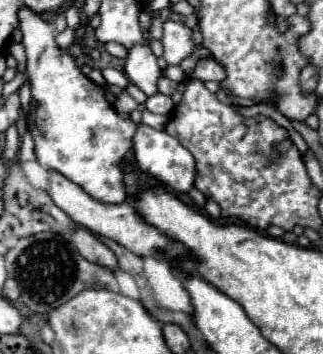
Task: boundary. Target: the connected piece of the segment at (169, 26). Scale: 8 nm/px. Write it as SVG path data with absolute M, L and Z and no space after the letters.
M165 22L165 32L163 32L163 58L167 64L179 64L183 58L187 58L193 52L193 40L191 40L193 30L187 30L183 24L179 22Z

